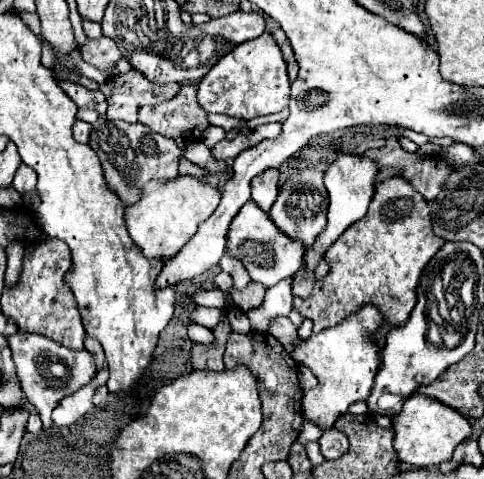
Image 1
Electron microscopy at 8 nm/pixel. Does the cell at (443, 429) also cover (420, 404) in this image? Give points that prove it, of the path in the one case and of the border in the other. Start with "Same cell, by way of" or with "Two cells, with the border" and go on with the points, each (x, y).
Same cell, by way of (429, 418)

